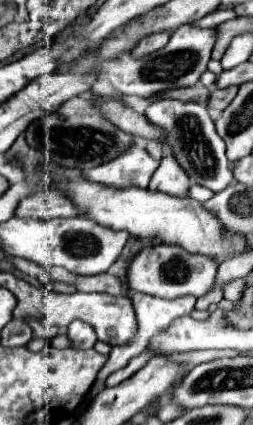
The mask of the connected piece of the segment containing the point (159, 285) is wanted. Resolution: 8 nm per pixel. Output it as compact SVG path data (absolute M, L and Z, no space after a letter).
M155 245L143 249L133 257L129 267L129 285L133 291L159 297L159 299L177 299L183 295L201 297L215 287L219 263L213 257L201 253L189 253L179 245Z

